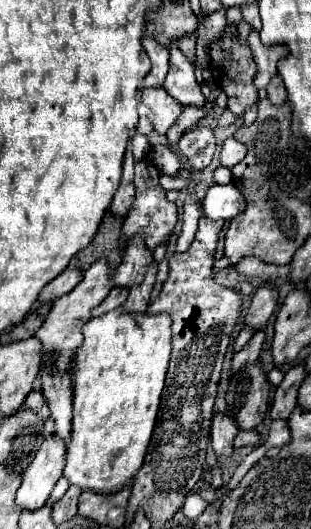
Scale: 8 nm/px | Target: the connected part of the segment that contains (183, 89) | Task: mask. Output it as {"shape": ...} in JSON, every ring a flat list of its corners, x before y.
{"shape":[[171,47,171,67,163,83,165,91,177,99,183,107,205,107,207,99,201,93,201,87,195,79,195,67,191,61,185,59,185,55,175,47]]}

